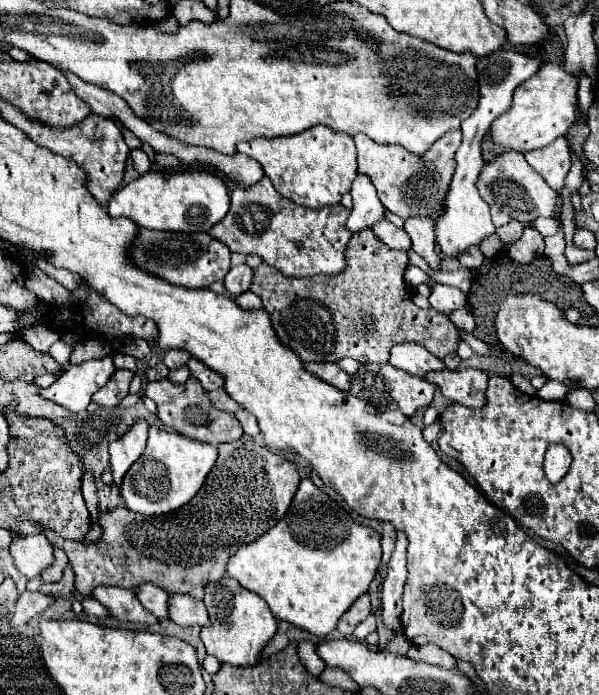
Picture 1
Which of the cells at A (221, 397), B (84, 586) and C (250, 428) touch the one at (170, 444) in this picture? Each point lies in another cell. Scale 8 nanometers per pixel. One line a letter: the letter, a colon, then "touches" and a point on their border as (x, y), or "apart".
A: apart
B: touches (183, 504)
C: apart

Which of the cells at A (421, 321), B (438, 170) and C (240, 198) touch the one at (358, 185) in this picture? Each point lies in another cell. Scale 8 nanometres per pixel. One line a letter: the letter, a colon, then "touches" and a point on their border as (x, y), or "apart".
A: touches (362, 229)
B: touches (374, 187)
C: touches (346, 223)

